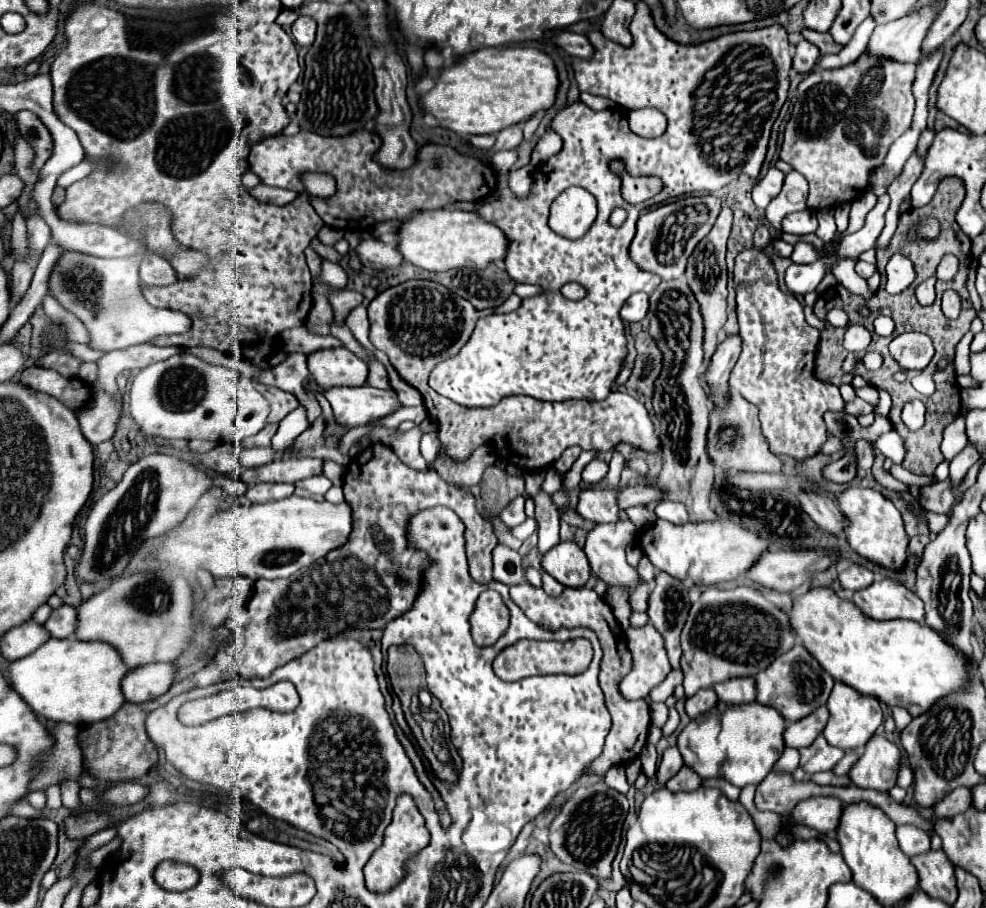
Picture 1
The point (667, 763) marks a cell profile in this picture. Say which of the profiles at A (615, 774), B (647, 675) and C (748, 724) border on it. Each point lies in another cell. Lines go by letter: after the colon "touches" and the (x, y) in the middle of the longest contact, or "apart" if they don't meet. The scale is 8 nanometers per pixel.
A: apart
B: apart
C: touches (681, 754)

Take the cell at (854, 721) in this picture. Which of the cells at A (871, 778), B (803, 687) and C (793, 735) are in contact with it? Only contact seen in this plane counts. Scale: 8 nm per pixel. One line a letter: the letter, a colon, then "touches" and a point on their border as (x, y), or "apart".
A: touches (868, 741)
B: touches (830, 692)
C: touches (827, 719)

